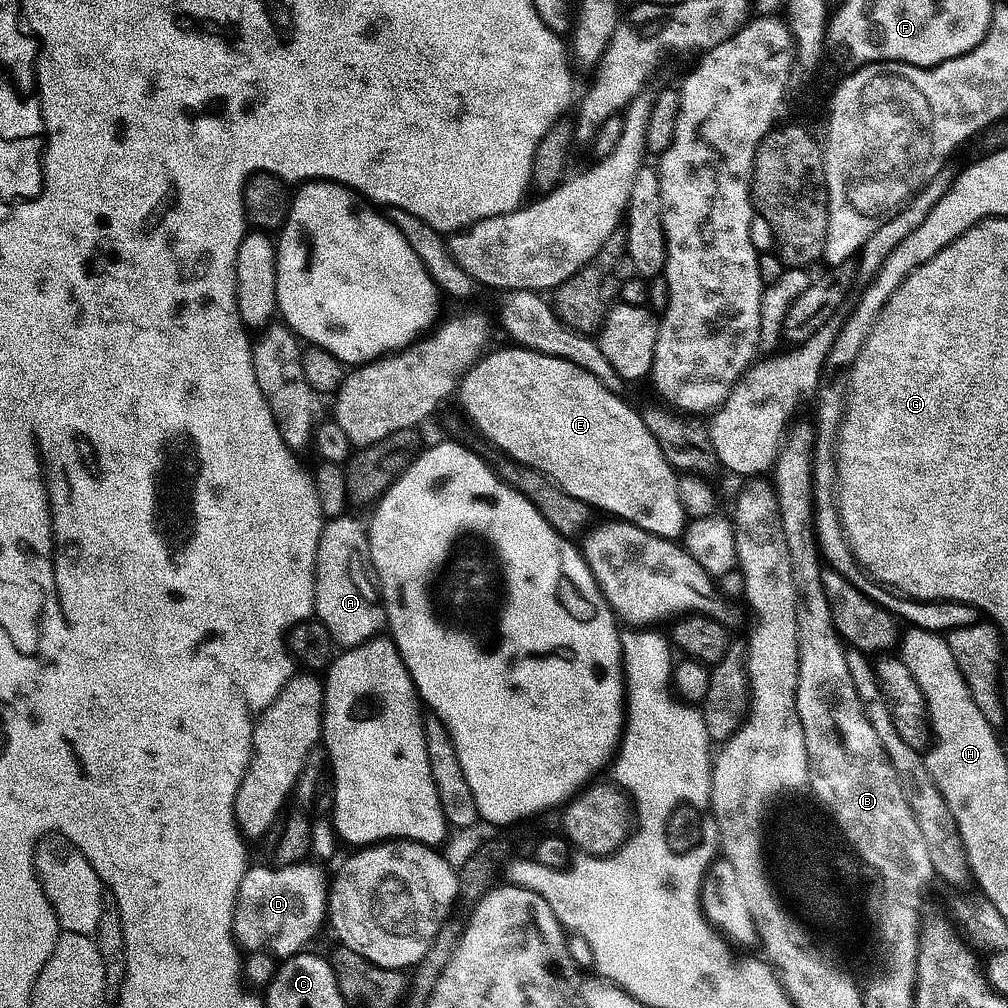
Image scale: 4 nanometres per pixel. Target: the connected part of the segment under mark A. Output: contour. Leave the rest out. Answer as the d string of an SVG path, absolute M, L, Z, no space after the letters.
M352 518L325 523L316 555L315 617L326 626L333 641L343 649L356 648L375 639L387 625L387 609L381 604L373 578L367 527Z

